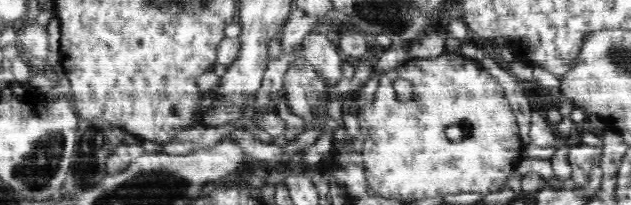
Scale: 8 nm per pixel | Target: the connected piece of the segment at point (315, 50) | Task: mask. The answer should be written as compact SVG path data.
M313 32L306 35L303 45L304 57L310 62L310 65L316 69L319 77L324 77L328 82L343 79L342 62L338 47L332 44L327 34Z

